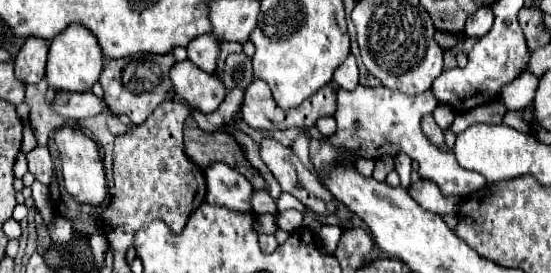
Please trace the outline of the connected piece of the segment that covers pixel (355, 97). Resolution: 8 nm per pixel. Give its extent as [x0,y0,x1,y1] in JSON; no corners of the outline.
[310,85,486,195]

